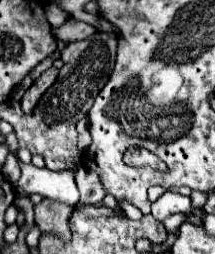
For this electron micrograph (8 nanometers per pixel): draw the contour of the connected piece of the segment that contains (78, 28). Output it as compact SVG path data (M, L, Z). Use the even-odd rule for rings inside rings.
M68 19L60 29L54 29L52 33L56 37L60 37L62 41L80 41L80 39L86 39L86 37L98 33L98 29L88 23L76 21L76 19Z

